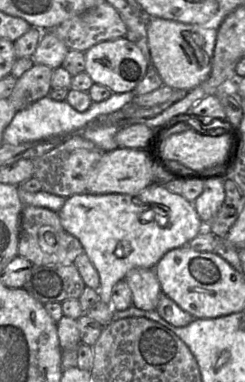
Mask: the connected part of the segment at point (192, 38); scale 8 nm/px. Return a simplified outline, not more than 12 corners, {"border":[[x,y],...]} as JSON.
{"border":[[149,18],[151,62],[164,85],[210,75],[216,23]]}

